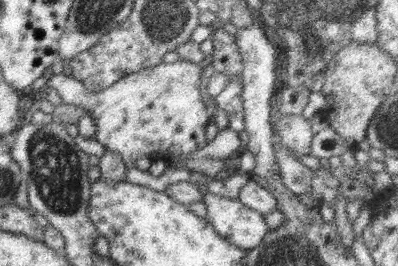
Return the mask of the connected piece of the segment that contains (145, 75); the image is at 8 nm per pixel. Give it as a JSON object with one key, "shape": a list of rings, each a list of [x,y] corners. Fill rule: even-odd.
{"shape":[[[179,59],[175,63],[160,63],[125,75],[102,91],[90,91],[82,82],[65,74],[52,74],[47,86],[54,99],[79,105],[90,112],[96,125],[95,139],[105,149],[120,155],[130,169],[136,167],[136,160],[144,155],[167,160],[172,155],[192,153],[207,144],[205,127],[212,114],[200,95],[207,70],[206,64]]]}

